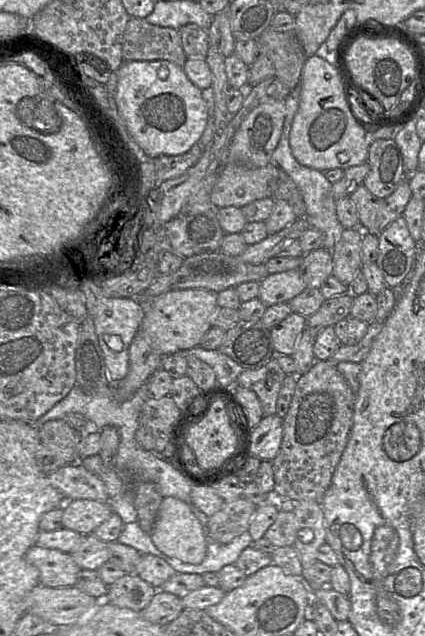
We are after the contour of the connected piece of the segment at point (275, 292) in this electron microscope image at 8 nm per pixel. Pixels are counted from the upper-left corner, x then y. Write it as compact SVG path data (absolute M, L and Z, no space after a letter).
M298 269L268 274L259 282L258 298L267 306L286 302L306 288Z

